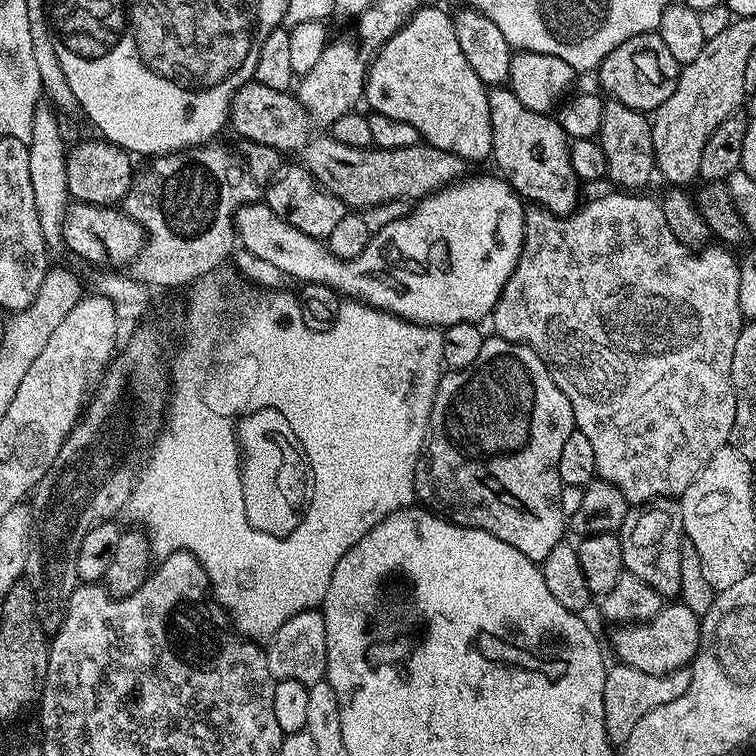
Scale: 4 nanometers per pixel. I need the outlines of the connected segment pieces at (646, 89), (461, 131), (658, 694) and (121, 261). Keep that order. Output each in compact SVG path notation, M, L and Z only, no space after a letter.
M659 31L643 32L634 38L626 38L622 46L610 50L598 69L600 84L609 93L611 99L622 102L634 110L645 114L655 112L678 86L682 65L676 61L666 42L662 42Z
M439 6L430 8L420 8L414 13L404 25L394 34L394 38L387 40L380 51L376 53L372 64L368 67L368 80L364 84L363 99L368 100L369 109L378 114L386 114L386 118L394 118L406 122L410 126L414 126L414 130L418 130L421 141L430 146L434 146L438 150L446 150L450 154L458 154L466 162L472 160L488 160L492 154L492 127L490 126L490 102L488 101L489 89L480 81L478 74L474 74L474 70L470 70L470 62L466 62L465 56L462 55L461 48L458 47L458 34L454 34L454 22L449 13L444 13Z
M617 663L616 668L609 667L606 671L606 686L604 687L604 717L606 718L606 734L613 745L623 745L634 726L650 710L662 706L666 702L674 702L674 698L682 698L690 687L692 677L691 667L679 668L665 676L642 674L642 670L634 670L629 664Z
M69 203L62 222L63 247L73 252L80 260L88 264L105 264L108 270L124 270L138 258L144 249L146 233L144 227L134 222L119 207Z

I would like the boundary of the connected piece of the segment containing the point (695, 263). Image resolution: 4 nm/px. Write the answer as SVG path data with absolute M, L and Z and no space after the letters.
M612 190L609 196L600 196L588 205L585 203L568 216L556 216L547 212L545 208L529 207L524 213L524 245L516 269L514 274L510 274L496 303L496 309L490 317L490 324L496 327L495 335L515 344L525 344L538 354L538 358L542 358L546 370L550 370L562 394L570 398L576 428L582 434L586 434L586 438L590 438L597 477L618 486L618 490L622 490L622 494L632 506L644 504L648 500L683 496L690 482L698 478L706 462L710 462L717 450L729 443L736 413L736 395L732 385L734 342L738 342L740 329L746 323L746 317L740 311L738 302L740 266L737 257L732 257L728 253L731 251L724 246L705 246L699 250L682 246L682 242L678 242L678 238L674 238L670 231L666 214L662 214L660 200L651 200L644 195L648 194Z

